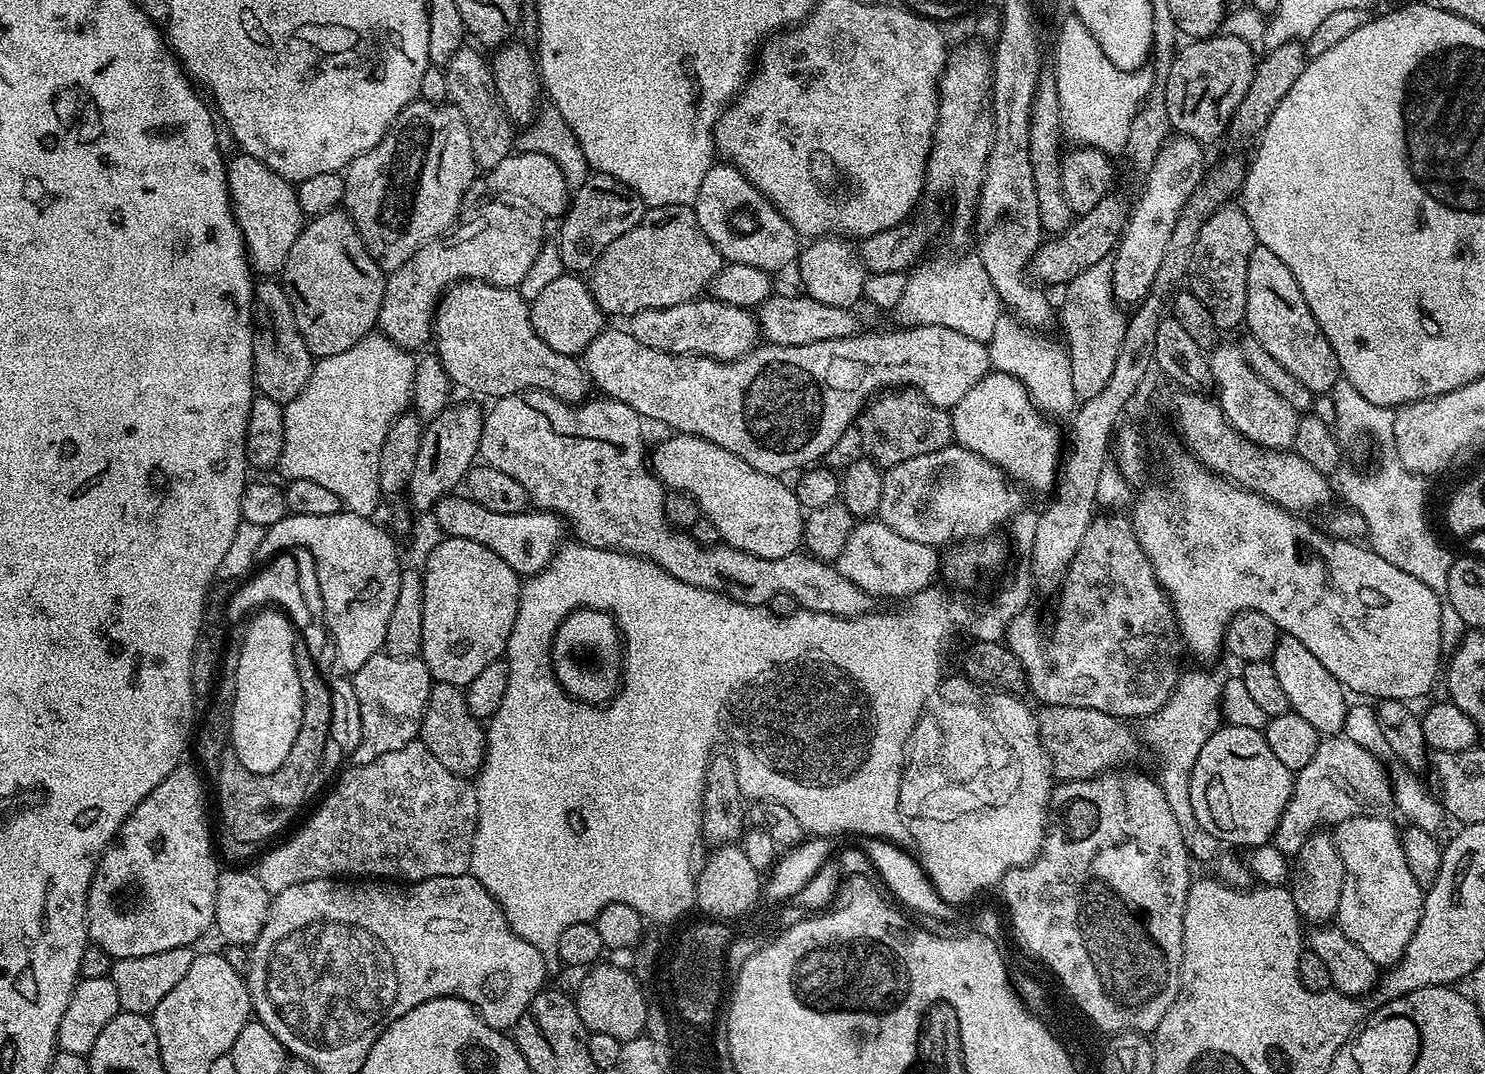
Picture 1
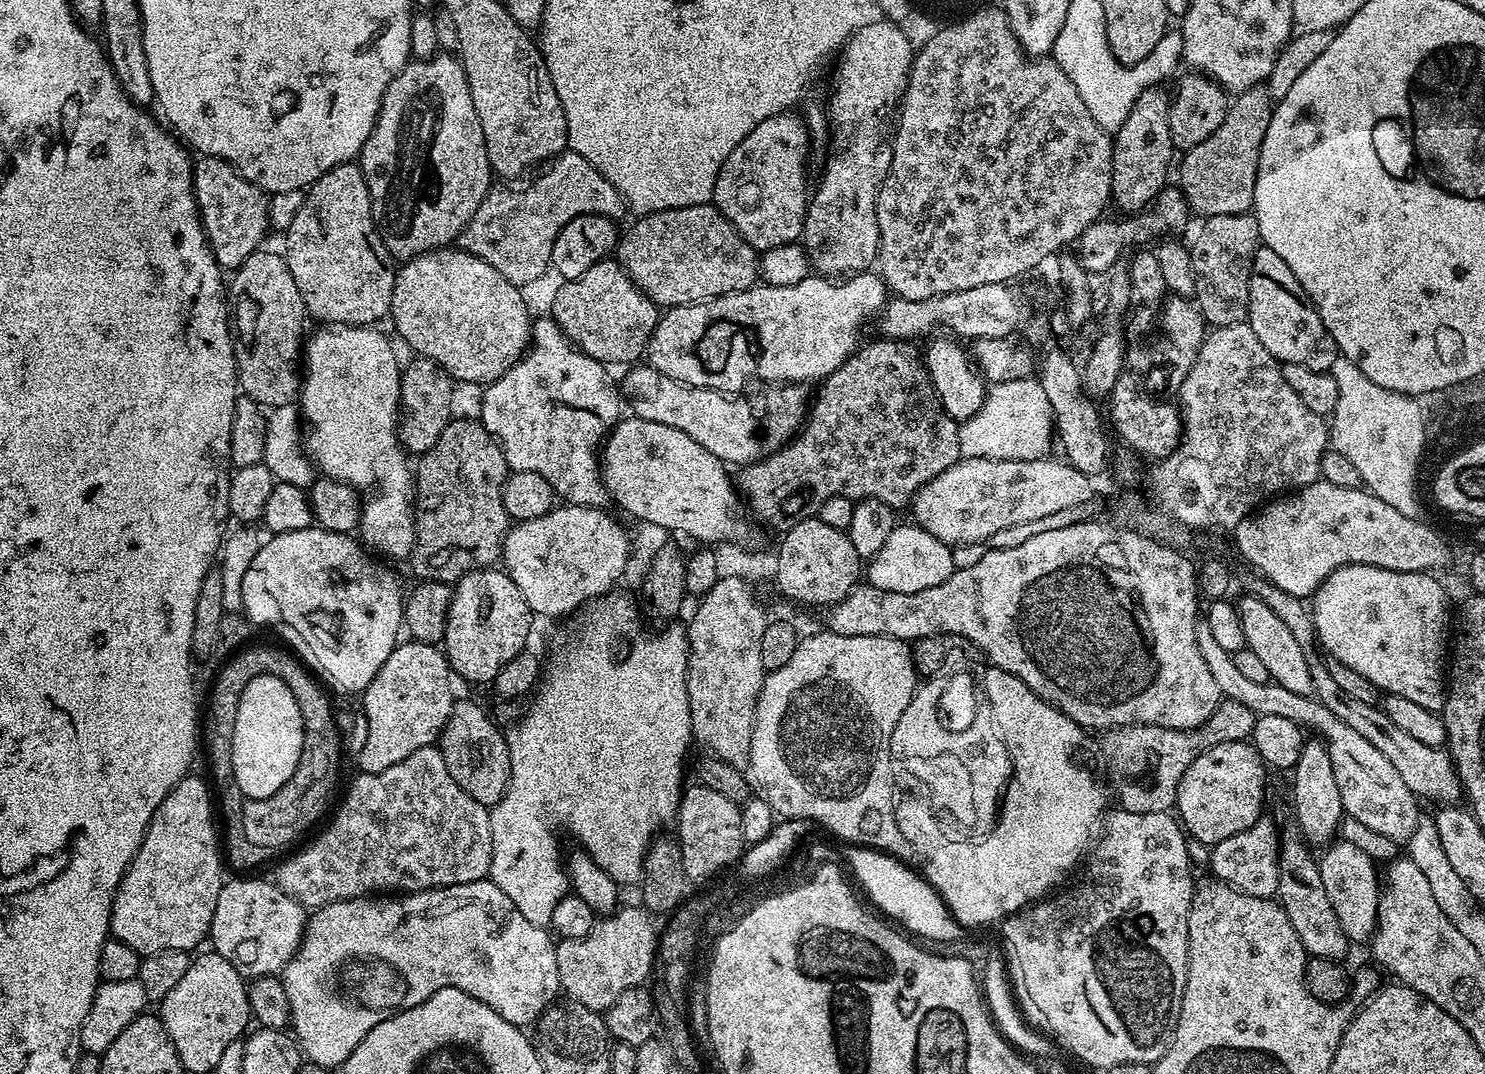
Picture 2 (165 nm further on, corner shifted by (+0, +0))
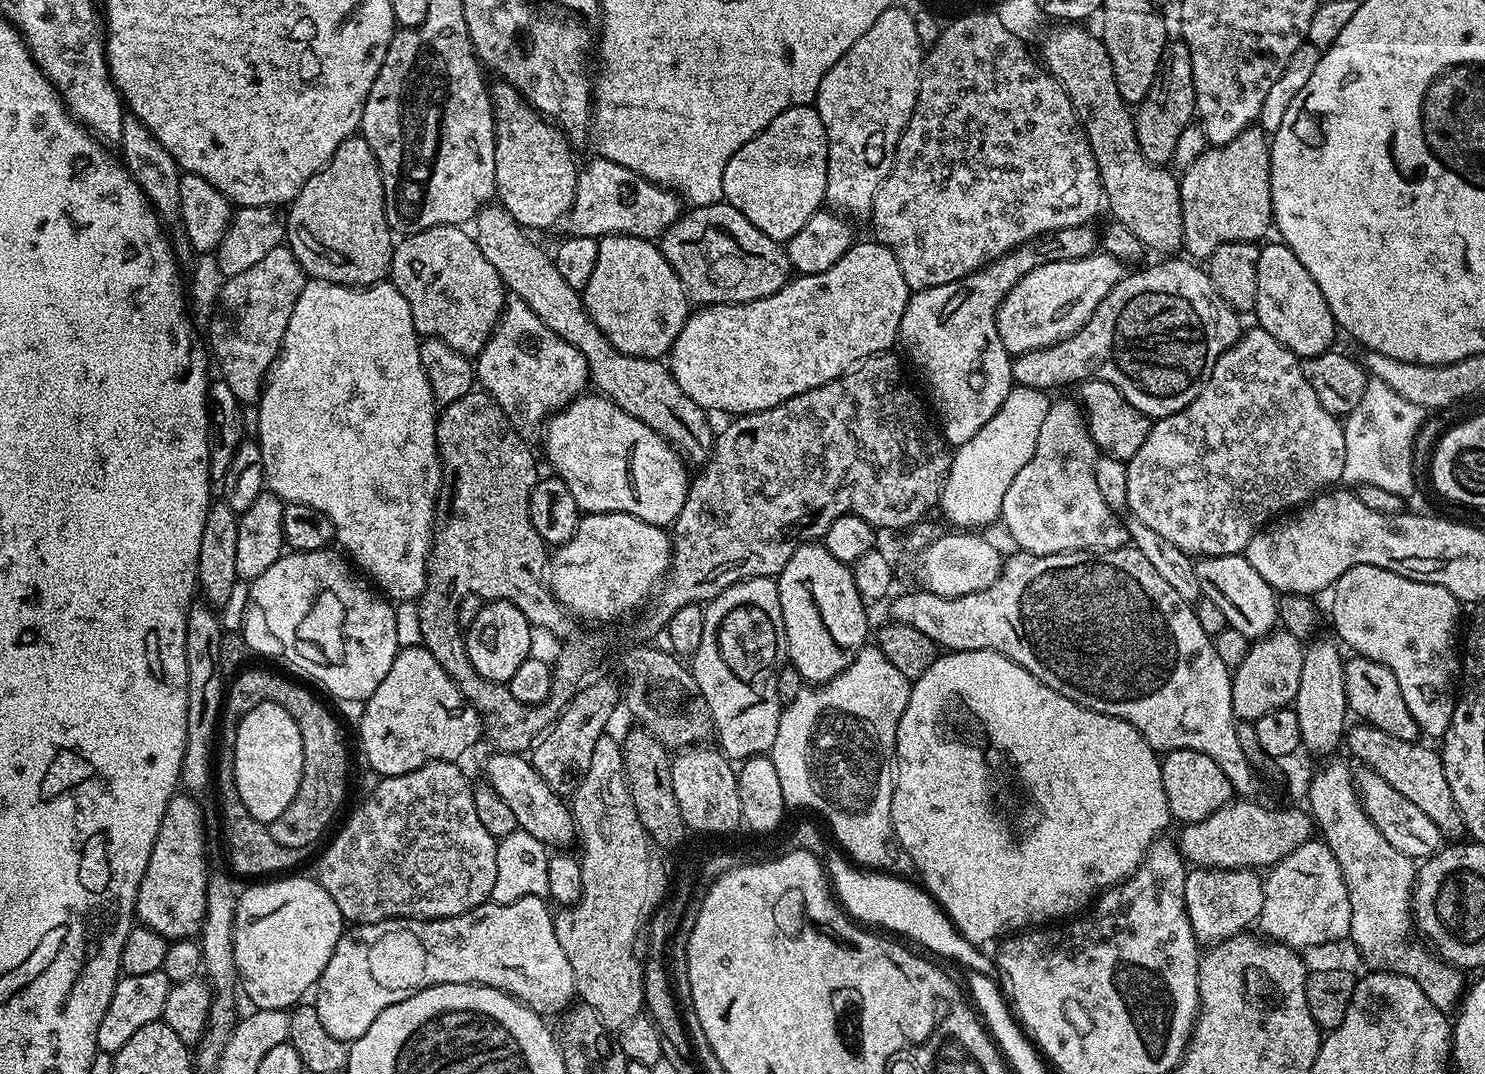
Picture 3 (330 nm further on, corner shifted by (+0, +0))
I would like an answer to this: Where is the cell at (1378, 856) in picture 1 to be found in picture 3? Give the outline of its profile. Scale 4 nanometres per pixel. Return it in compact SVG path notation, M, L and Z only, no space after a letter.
M1313 838L1267 869L1258 928L1269 941L1305 950L1345 939L1350 930L1350 902L1342 870L1327 844Z

